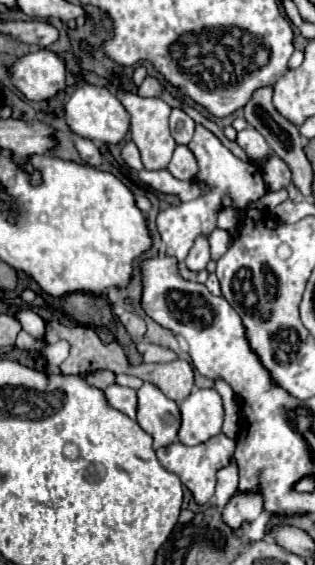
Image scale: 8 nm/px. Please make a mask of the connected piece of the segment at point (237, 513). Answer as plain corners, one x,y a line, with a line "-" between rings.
236,493
222,509
222,521
232,529
240,529
244,523
252,523
262,513
262,497
250,493

